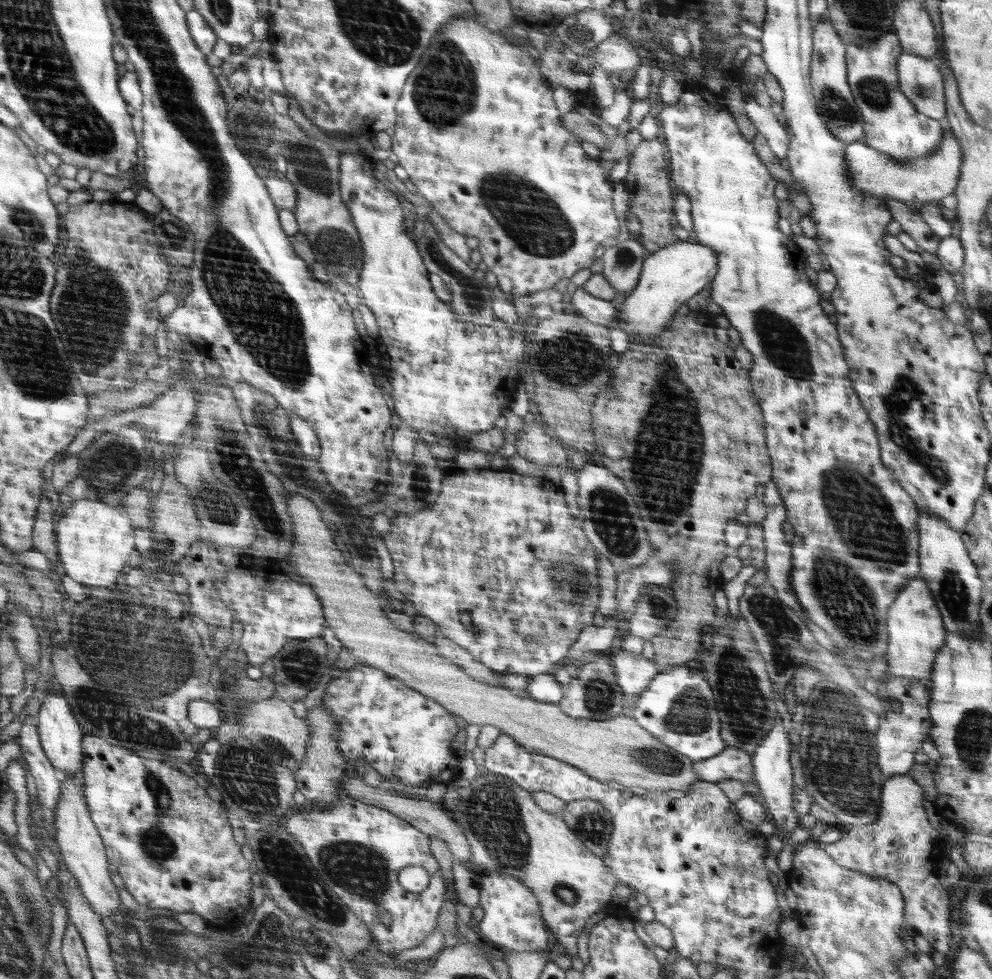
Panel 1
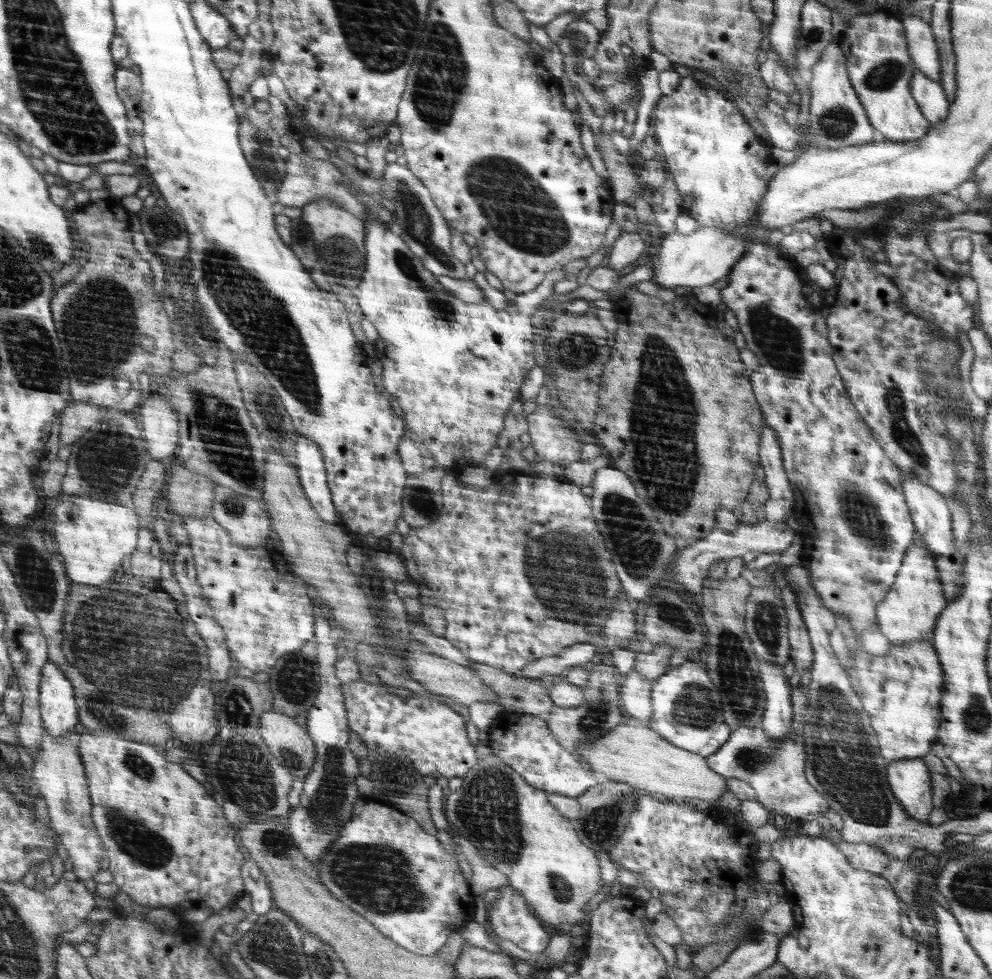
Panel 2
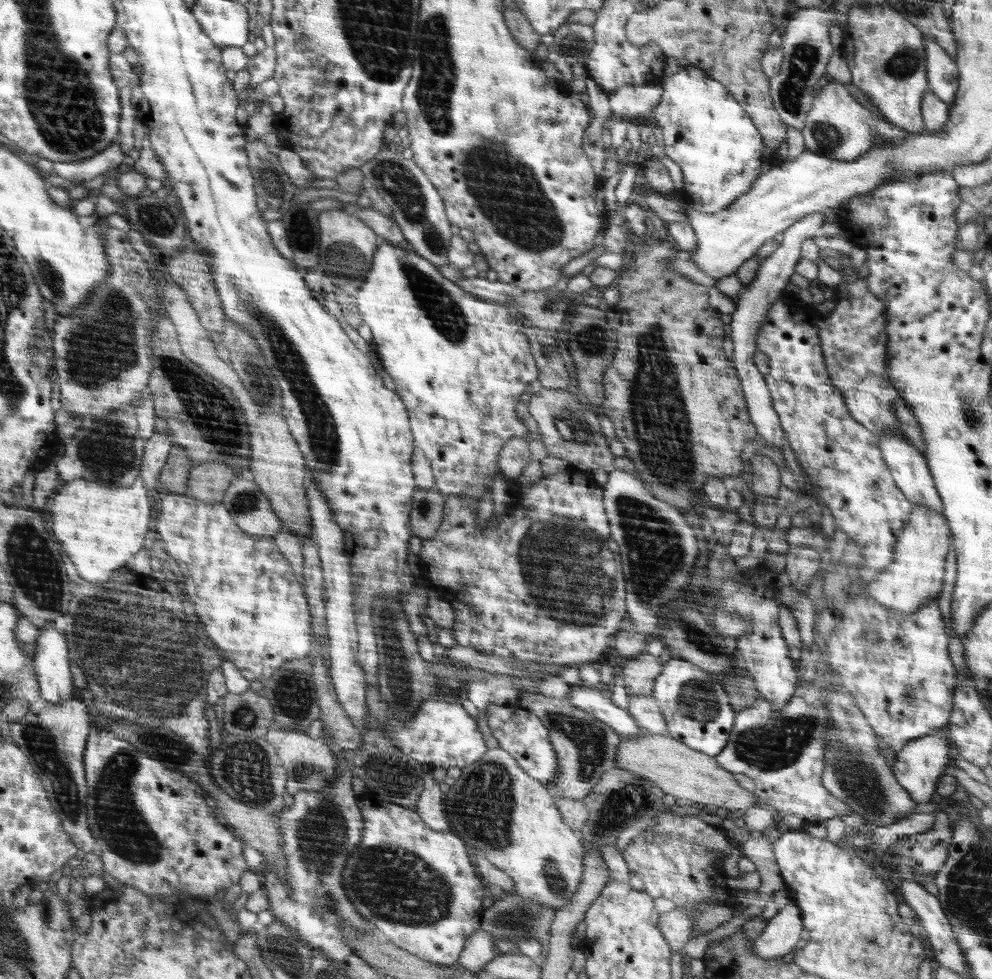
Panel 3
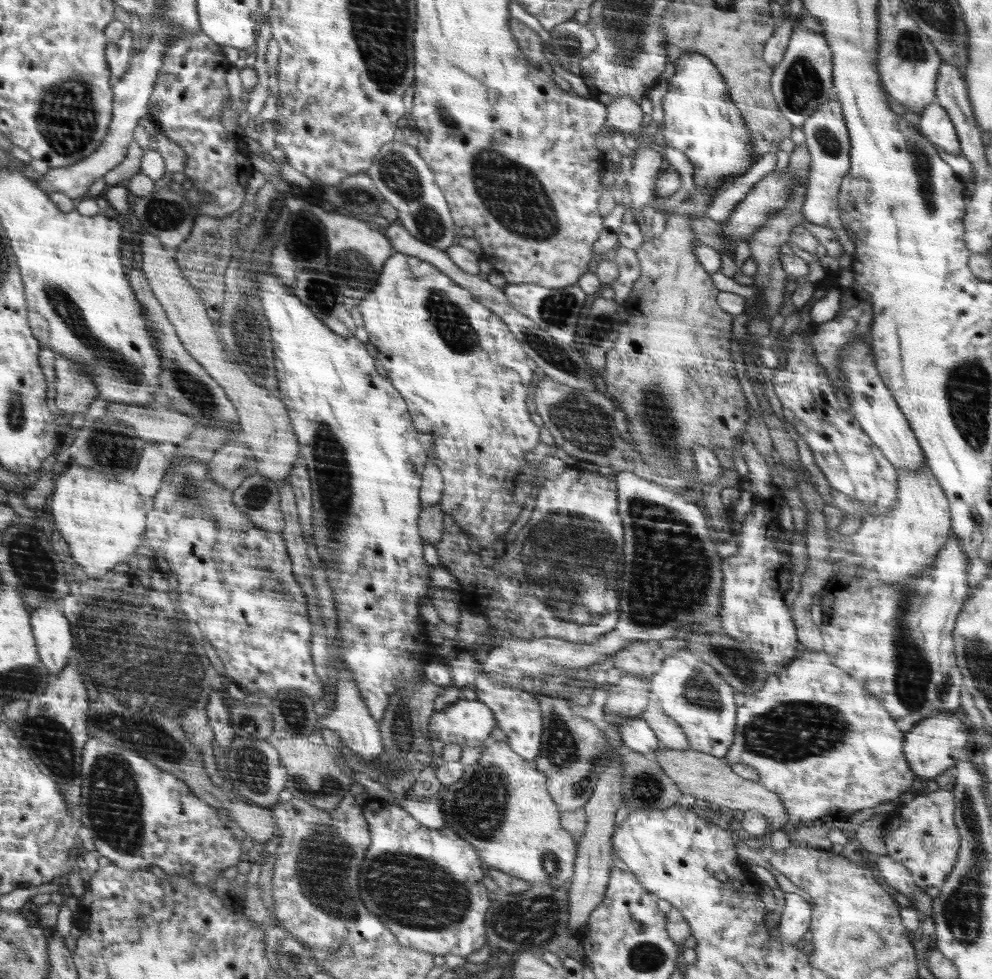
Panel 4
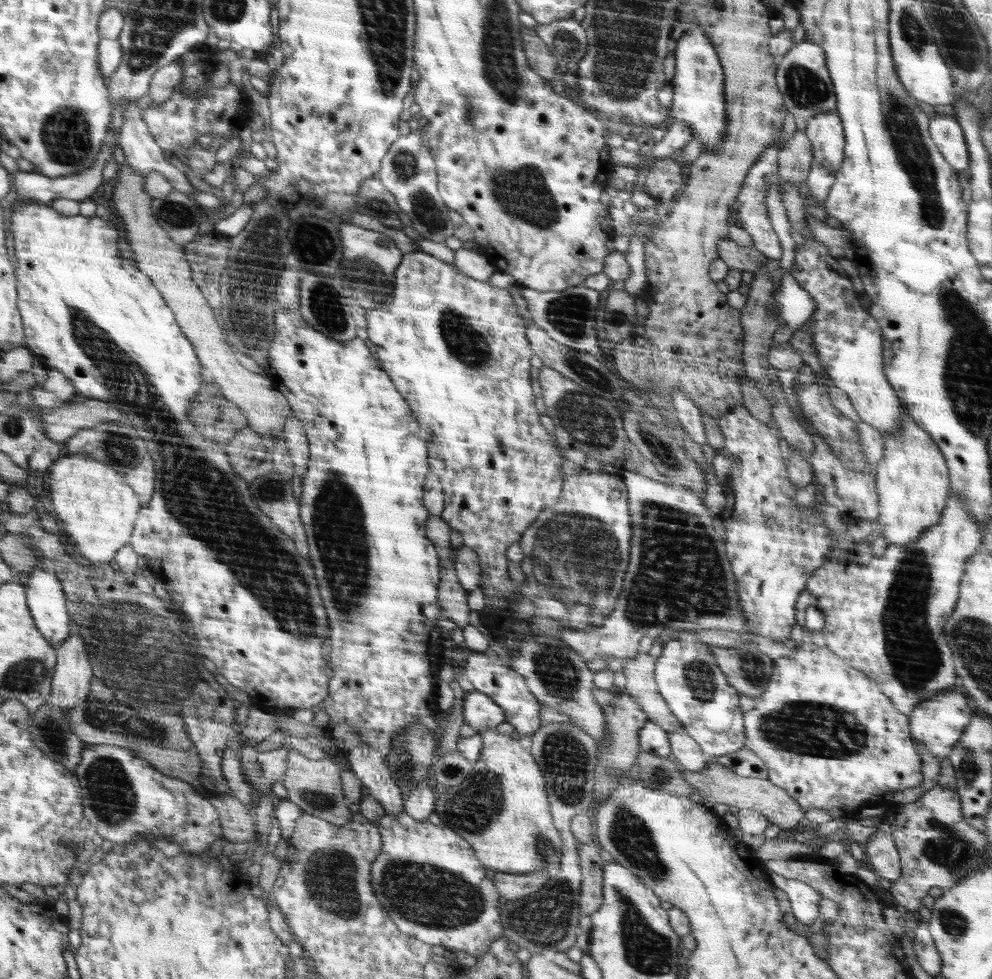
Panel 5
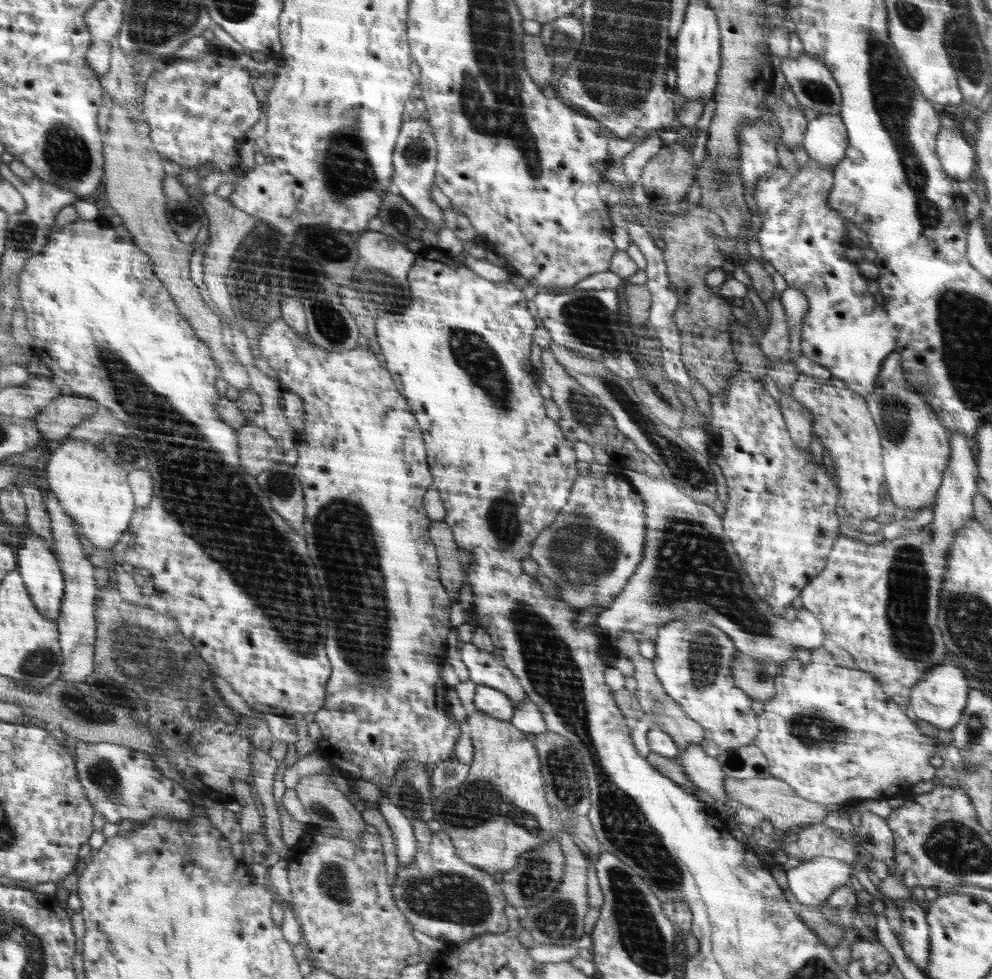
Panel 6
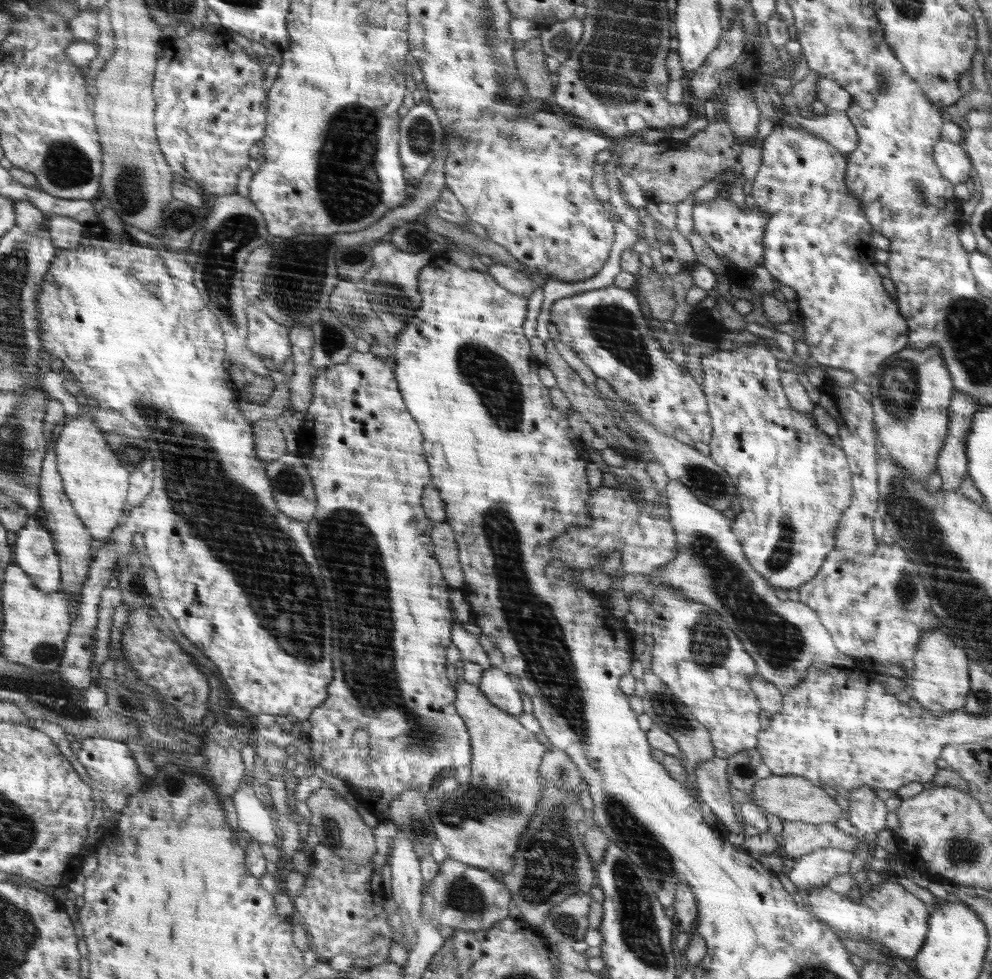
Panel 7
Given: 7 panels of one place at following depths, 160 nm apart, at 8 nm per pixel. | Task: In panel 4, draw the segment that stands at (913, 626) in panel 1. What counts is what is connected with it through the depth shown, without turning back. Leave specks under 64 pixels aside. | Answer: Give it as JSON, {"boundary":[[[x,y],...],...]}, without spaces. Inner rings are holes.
{"boundary":[[[927,462],[918,470],[895,470],[897,502],[891,510],[884,516],[864,517],[858,531],[846,535],[848,544],[854,544],[854,553],[865,558],[865,563],[875,569],[884,584],[904,583],[931,568],[951,534],[949,500]]]}

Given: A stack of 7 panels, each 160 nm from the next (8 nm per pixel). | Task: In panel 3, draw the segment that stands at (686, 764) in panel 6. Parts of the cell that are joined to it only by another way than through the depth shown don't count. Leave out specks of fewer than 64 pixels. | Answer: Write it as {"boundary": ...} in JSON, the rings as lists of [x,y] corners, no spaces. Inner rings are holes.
{"boundary":[[[637,694],[629,696],[627,700],[626,709],[636,720],[638,727],[645,732],[668,736],[666,721],[654,697]]]}

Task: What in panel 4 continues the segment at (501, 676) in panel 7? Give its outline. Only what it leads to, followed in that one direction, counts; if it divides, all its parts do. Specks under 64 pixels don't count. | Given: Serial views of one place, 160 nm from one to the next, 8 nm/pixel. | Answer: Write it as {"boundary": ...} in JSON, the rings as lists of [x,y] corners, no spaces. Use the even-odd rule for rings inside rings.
{"boundary":[[[463,697],[459,701],[448,705],[440,711],[434,711],[430,724],[428,724],[427,736],[432,738],[435,734],[444,746],[448,744],[459,744],[462,748],[472,748],[473,746],[482,746],[488,740],[488,734],[496,728],[496,716],[478,699],[468,700]]]}

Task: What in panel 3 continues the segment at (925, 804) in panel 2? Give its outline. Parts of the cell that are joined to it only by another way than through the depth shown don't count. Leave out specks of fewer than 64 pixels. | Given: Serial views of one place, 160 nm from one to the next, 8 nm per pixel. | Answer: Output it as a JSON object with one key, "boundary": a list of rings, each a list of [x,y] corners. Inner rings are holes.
{"boundary":[[[946,728],[930,733],[920,738],[915,738],[897,751],[896,760],[891,764],[891,771],[897,783],[908,792],[915,804],[932,802],[932,794],[937,787],[939,778],[945,772],[945,766],[953,764],[950,754],[950,741],[947,737]]]}

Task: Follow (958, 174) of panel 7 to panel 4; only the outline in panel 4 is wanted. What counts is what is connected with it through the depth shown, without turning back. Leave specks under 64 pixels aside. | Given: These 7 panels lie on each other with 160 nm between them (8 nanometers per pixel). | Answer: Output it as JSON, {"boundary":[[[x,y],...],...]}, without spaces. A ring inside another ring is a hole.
{"boundary":[[[928,104],[921,116],[919,128],[922,136],[950,154],[960,154],[961,145],[956,128],[942,106]]]}

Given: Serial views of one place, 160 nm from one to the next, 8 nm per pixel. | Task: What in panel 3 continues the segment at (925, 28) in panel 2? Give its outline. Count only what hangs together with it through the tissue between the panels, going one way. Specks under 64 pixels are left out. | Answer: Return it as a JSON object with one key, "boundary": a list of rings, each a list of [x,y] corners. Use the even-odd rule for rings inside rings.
{"boundary":[[[922,33],[929,90],[942,102],[952,106],[959,85],[959,72],[955,59],[935,43],[933,36]]]}

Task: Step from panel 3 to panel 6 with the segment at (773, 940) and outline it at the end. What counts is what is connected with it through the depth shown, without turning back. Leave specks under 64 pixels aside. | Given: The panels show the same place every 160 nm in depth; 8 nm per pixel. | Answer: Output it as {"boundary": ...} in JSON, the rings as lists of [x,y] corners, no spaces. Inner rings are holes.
{"boundary":[[[817,856],[787,872],[788,888],[803,908],[817,908],[854,874],[851,864],[835,858]]]}

